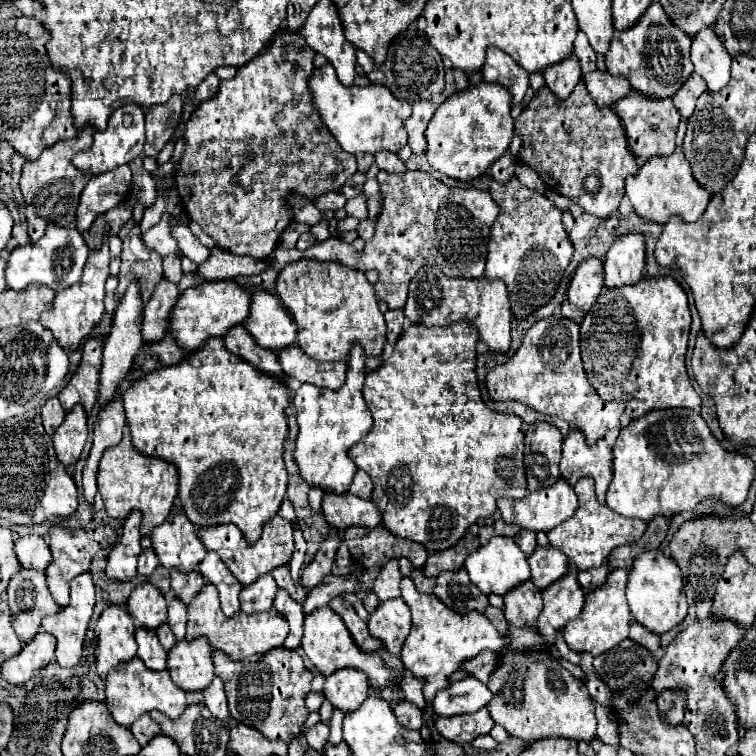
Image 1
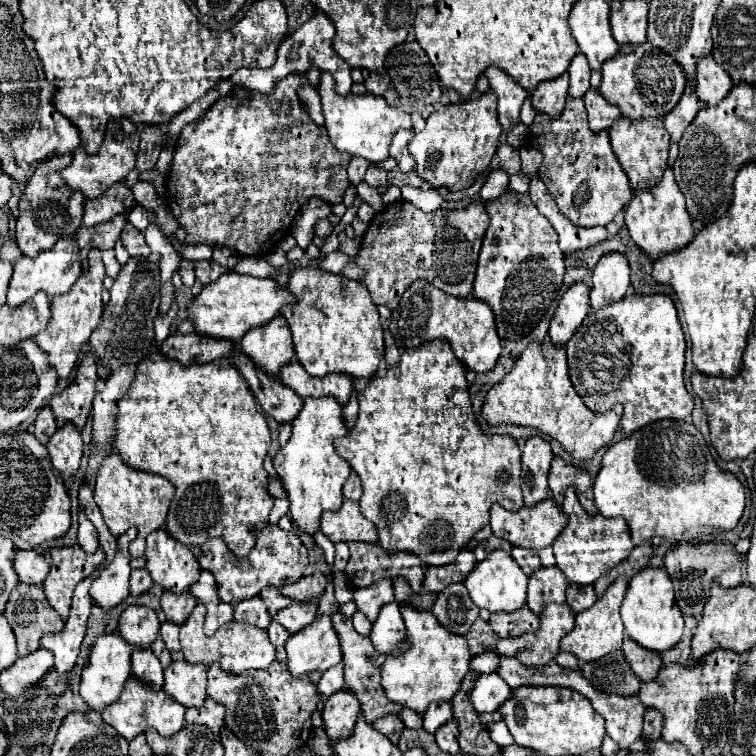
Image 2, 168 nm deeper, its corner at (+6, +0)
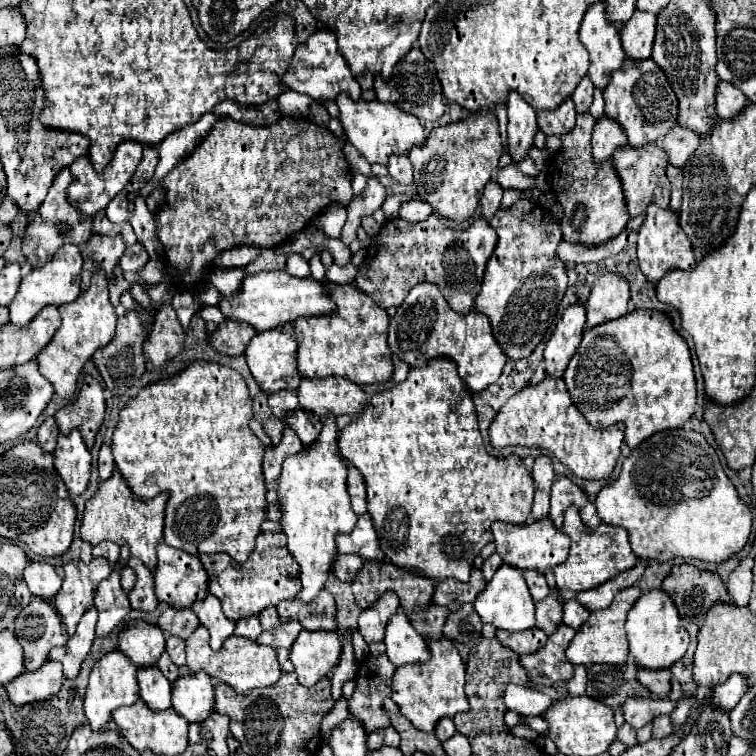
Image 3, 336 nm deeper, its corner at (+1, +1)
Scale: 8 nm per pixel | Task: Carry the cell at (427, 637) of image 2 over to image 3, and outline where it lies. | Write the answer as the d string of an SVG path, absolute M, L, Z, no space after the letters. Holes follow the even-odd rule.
M448 639L428 641L428 645L432 651L432 659L428 663L422 663L420 667L398 667L396 679L392 679L392 701L400 707L400 713L424 733L432 733L436 723L444 717L452 719L456 713L470 711L470 703L464 693L466 665L458 649Z

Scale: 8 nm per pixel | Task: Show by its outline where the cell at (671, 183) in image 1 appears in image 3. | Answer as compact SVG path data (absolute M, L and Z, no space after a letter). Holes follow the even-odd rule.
M656 205L648 207L644 225L640 227L640 235L638 235L638 265L646 275L646 279L654 285L672 269L684 269L684 271L692 269L694 265L692 247L684 231L680 231L678 215L672 213L670 207L668 209L660 209Z

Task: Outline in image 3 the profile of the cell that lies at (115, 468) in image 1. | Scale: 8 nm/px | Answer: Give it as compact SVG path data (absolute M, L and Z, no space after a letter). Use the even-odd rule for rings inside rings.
M114 473L110 479L102 481L98 493L86 503L80 537L90 545L98 545L100 541L114 541L118 545L126 543L130 547L130 555L138 557L148 569L156 569L156 545L162 541L166 497L168 495L160 493L154 499L138 501L124 483L124 477Z

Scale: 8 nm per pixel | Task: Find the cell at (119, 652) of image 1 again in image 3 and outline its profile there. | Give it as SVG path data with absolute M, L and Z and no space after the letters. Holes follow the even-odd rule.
M120 651L106 653L100 661L96 661L96 667L90 673L90 683L84 695L84 715L88 719L88 725L92 731L100 731L108 725L112 719L112 711L120 705L132 705L138 699L138 683L136 683L136 667L128 663L126 655L120 655Z

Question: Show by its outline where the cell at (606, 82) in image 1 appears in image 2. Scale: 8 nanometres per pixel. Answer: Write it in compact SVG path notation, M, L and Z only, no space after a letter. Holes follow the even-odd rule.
M589 88L587 94L583 96L583 100L585 100L585 108L587 108L589 126L593 128L593 132L611 128L611 124L615 120L619 120L619 116L621 116L619 108L615 108L615 104L607 102L599 90Z

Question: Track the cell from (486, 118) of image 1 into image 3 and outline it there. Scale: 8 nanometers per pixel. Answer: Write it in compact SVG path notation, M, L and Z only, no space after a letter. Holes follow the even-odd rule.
M480 111L480 115L468 115L460 123L450 123L438 127L426 139L426 145L414 147L408 159L414 169L412 189L420 201L434 207L438 217L462 223L470 219L480 203L484 185L490 181L492 171L496 171L502 155L502 141L498 131L498 119L490 111Z

